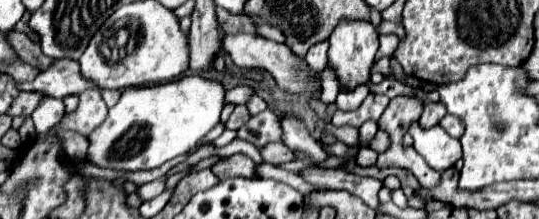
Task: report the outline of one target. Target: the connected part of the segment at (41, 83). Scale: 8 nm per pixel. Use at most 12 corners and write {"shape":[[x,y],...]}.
{"shape":[[59,59],[23,91],[63,99],[93,89],[75,59]]}

